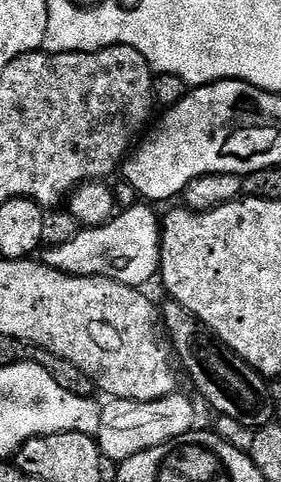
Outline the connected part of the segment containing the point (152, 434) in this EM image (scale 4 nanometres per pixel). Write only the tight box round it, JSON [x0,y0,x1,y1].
[94,395,196,463]

